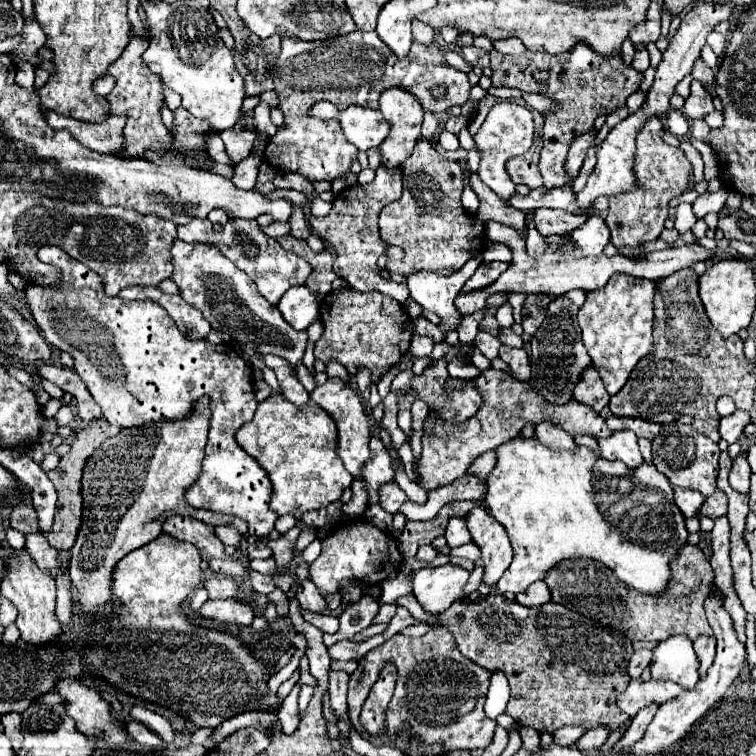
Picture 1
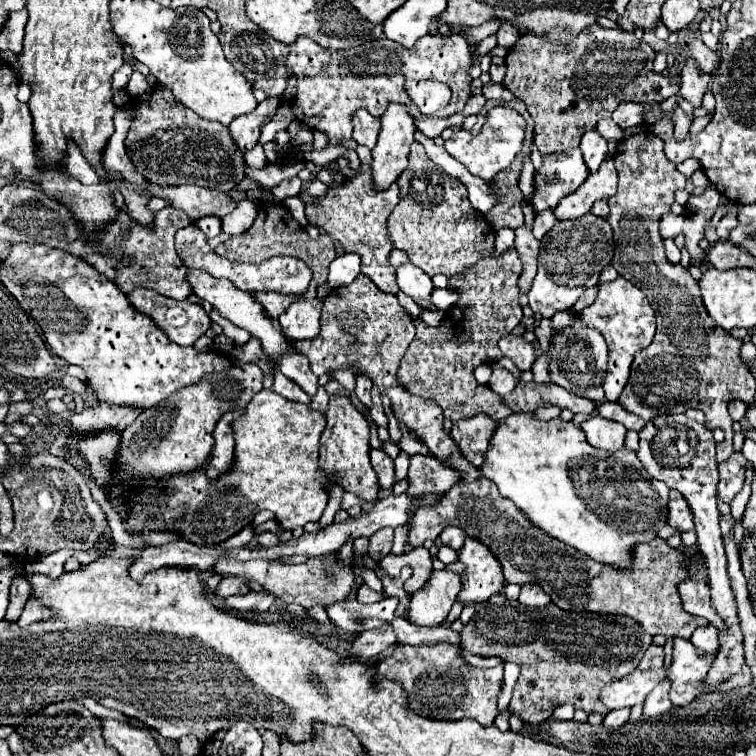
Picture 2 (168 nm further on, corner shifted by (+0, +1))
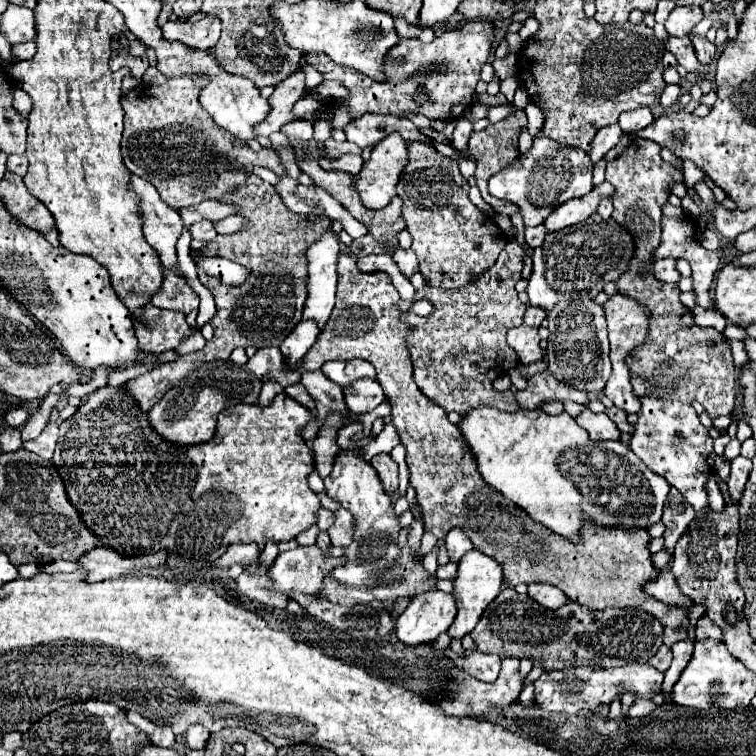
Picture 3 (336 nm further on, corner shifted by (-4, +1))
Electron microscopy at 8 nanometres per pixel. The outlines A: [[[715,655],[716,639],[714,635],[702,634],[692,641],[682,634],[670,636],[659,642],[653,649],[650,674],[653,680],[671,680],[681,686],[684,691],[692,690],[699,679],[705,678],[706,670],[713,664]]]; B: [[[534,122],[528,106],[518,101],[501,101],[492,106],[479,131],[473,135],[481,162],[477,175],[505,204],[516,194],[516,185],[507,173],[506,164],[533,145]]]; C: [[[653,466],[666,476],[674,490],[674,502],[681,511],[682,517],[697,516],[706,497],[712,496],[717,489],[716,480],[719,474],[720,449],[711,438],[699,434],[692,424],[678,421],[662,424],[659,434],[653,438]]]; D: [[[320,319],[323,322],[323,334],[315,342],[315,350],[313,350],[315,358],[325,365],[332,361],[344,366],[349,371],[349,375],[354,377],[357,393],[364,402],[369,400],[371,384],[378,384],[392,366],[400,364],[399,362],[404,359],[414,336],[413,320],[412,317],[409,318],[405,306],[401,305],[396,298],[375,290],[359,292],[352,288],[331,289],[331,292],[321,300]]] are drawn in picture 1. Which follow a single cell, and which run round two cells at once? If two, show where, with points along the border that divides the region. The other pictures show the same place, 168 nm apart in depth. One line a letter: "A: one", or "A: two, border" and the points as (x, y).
A: two, border (692, 641), (694, 653), (699, 662), (698, 674), (700, 678)
B: one
C: two, border (673, 486), (675, 484), (682, 488), (695, 489), (705, 497)
D: two, border (353, 376), (363, 366), (368, 370), (372, 382)

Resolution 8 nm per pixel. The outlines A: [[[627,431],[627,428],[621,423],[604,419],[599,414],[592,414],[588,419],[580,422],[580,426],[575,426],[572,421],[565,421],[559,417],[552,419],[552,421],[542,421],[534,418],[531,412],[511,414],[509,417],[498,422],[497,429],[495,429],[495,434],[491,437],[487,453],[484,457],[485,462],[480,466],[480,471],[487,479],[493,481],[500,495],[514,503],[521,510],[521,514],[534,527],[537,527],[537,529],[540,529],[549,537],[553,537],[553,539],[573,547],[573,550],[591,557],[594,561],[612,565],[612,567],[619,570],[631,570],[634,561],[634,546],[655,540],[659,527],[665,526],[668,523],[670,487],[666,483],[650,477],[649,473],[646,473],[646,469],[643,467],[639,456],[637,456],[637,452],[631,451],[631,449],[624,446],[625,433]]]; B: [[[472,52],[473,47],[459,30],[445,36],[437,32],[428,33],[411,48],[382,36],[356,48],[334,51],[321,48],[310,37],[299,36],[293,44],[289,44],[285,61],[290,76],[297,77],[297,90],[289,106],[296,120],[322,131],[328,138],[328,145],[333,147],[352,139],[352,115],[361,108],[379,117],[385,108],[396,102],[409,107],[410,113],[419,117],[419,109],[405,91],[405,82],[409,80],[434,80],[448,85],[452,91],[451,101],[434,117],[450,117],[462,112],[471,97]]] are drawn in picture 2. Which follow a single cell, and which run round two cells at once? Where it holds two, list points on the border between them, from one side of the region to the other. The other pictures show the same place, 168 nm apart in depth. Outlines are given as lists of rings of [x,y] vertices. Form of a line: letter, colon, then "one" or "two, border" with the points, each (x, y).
A: two, border (580, 426), (585, 439), (593, 447), (613, 452), (624, 446)
B: one

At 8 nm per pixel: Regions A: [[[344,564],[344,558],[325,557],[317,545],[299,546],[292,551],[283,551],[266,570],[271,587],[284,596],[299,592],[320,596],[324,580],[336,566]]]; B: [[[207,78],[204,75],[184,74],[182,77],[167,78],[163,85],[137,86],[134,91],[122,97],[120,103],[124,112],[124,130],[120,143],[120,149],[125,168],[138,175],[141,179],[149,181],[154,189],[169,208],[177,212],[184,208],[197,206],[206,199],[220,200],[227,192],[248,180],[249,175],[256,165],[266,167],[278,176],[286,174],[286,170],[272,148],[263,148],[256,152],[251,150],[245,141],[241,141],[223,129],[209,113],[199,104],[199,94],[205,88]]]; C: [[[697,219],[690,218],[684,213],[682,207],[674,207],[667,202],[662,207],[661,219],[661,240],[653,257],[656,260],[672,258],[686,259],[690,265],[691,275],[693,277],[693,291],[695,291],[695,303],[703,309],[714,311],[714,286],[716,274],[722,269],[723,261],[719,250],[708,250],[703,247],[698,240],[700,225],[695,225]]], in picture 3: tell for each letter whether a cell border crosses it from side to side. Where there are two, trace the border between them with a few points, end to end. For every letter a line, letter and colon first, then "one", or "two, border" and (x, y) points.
A: one
B: one
C: one

